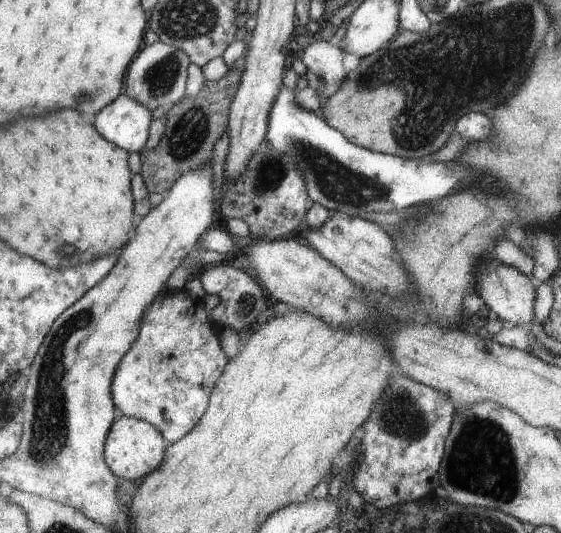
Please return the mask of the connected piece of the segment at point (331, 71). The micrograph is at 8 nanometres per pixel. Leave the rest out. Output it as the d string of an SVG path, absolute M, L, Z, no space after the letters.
M312 40L305 49L302 61L307 70L317 75L328 91L335 91L346 73L341 66L342 49L326 40Z

